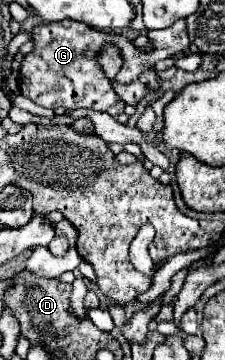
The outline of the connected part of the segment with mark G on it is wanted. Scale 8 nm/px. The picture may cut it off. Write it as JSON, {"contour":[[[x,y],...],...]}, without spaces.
{"contour":[[[185,19],[175,21],[167,29],[159,31],[149,31],[147,35],[159,35],[159,39],[153,39],[155,49],[151,53],[139,53],[139,49],[123,35],[117,33],[99,33],[93,31],[91,27],[77,23],[77,21],[59,21],[59,23],[49,23],[49,25],[39,25],[33,31],[33,43],[35,49],[25,55],[19,71],[19,89],[21,95],[29,97],[33,103],[47,107],[47,109],[63,109],[65,113],[71,113],[73,109],[93,109],[93,111],[103,111],[109,115],[119,115],[125,109],[125,103],[115,95],[111,81],[103,73],[101,65],[97,63],[99,51],[103,45],[115,45],[121,51],[123,65],[121,71],[117,73],[119,83],[131,83],[137,79],[145,69],[149,69],[153,63],[171,57],[173,53],[183,51],[189,47],[189,37],[187,37],[187,23]]]}

